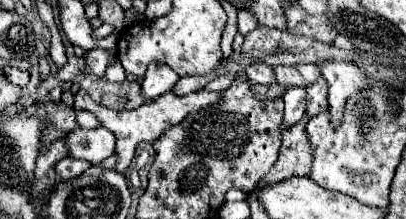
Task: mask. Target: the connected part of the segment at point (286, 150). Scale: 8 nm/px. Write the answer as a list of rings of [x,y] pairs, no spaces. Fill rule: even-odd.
[[[297,123],[283,133],[279,159],[273,165],[273,169],[269,171],[269,175],[265,175],[265,179],[261,179],[261,183],[257,187],[269,185],[269,183],[279,183],[279,181],[291,179],[291,177],[305,177],[311,171],[309,165],[311,165],[309,137],[307,137],[305,125]]]

